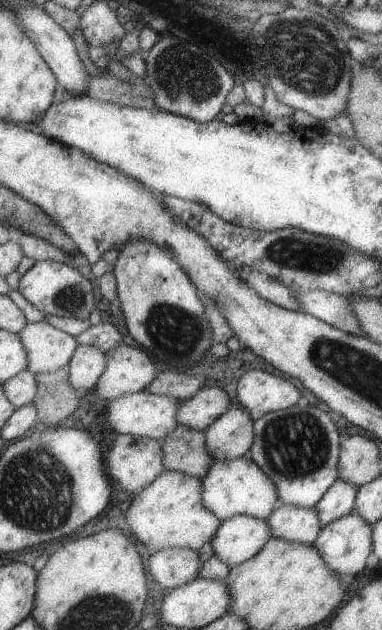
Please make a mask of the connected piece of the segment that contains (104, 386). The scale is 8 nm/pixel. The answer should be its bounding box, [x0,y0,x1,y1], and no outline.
[96,344,156,401]

